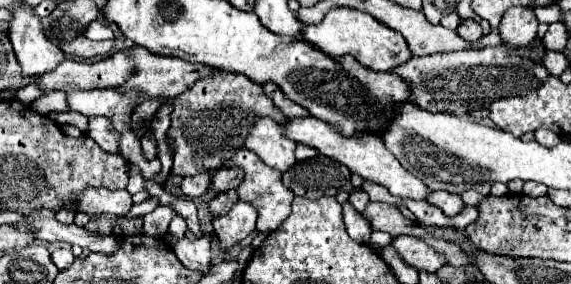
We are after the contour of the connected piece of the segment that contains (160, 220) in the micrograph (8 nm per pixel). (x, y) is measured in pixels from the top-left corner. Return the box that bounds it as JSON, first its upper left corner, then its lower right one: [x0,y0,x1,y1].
[143,205,177,237]

